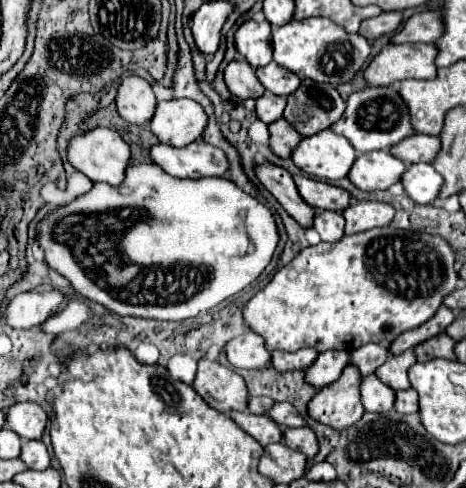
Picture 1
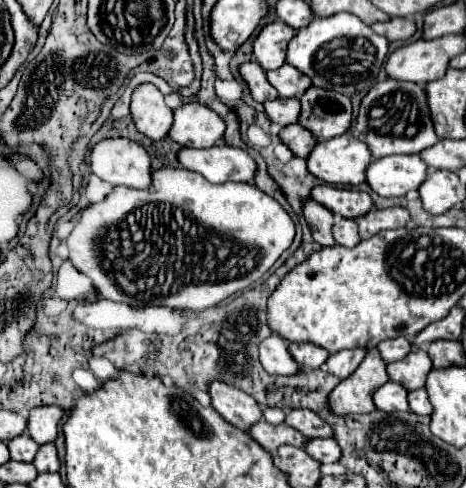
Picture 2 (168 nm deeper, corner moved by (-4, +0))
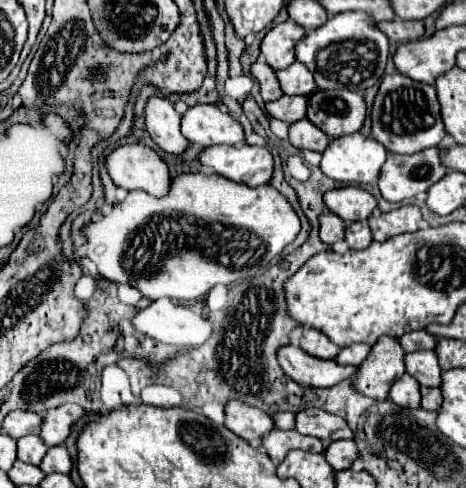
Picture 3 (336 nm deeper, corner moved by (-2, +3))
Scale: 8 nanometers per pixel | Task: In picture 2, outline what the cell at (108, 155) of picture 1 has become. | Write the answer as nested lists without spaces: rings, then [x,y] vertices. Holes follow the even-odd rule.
[[[111,137],[91,149],[91,171],[111,185],[145,189],[151,183],[153,169],[143,145],[125,137]]]

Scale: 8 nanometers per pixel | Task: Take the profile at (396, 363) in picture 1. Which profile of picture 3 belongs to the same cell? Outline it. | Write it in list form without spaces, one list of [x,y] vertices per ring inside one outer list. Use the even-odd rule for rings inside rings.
[[[417,350],[405,354],[405,372],[411,374],[421,386],[439,386],[441,368],[433,350]]]

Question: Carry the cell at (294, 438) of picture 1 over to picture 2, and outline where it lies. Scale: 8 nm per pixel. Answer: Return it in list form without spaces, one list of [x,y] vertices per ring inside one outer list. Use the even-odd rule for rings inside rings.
[[[311,439],[305,445],[305,451],[319,463],[337,463],[341,459],[341,447],[335,439]]]

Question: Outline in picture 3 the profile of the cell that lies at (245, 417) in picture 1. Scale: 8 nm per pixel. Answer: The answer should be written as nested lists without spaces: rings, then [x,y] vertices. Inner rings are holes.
[[[273,428],[269,434],[265,434],[261,438],[261,446],[267,450],[267,454],[273,460],[279,460],[279,462],[289,450],[305,450],[305,452],[317,452],[317,454],[323,452],[323,444],[319,438],[303,436],[295,430],[279,430],[279,428]]]

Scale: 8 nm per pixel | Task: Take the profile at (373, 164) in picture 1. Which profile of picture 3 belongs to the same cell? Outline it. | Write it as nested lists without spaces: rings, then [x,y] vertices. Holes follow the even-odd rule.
[[[425,148],[411,156],[389,154],[379,174],[381,196],[389,202],[403,202],[441,180],[445,174],[439,162],[441,150],[443,148]]]

